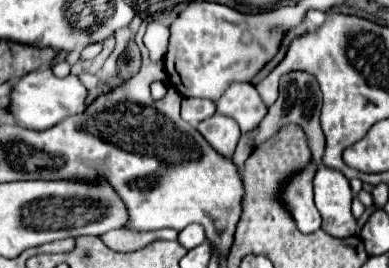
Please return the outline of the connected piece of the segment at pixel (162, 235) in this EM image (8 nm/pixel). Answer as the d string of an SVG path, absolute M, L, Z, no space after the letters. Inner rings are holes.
M109 230L103 234L103 242L119 252L135 252L155 240L175 240L177 230L153 230L153 232L127 232L127 230Z

